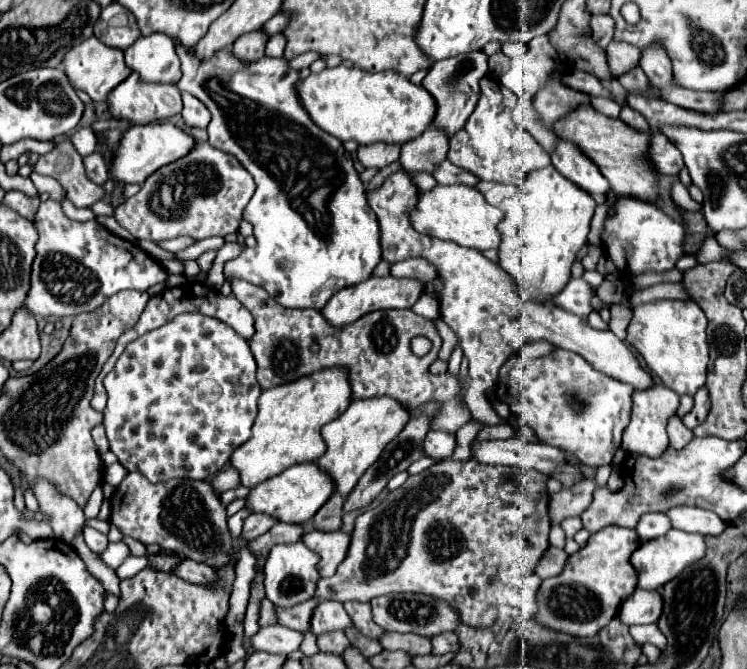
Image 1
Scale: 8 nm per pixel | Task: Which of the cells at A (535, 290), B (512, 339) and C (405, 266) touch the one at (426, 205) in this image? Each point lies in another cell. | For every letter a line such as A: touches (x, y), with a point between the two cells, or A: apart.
A: touches (498, 225)
B: touches (433, 236)
C: apart

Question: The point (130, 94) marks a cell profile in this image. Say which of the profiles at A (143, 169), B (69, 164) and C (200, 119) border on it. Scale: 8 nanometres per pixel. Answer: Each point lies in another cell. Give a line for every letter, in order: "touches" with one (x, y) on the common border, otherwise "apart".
A: touches (152, 122)
B: apart
C: touches (182, 104)

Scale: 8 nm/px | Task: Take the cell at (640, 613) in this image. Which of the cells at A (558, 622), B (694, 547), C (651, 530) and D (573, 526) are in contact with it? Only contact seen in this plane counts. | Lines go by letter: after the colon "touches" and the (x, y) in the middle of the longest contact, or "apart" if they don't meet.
A: touches (624, 601)
B: touches (647, 589)
C: apart
D: apart

